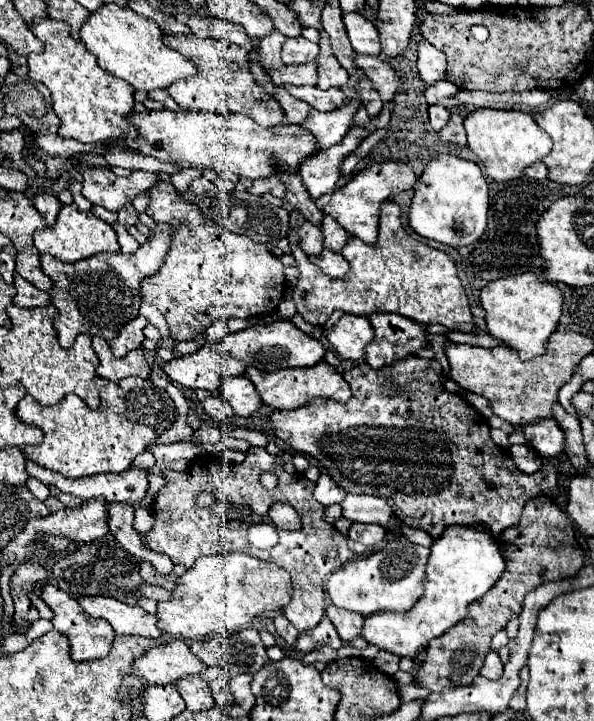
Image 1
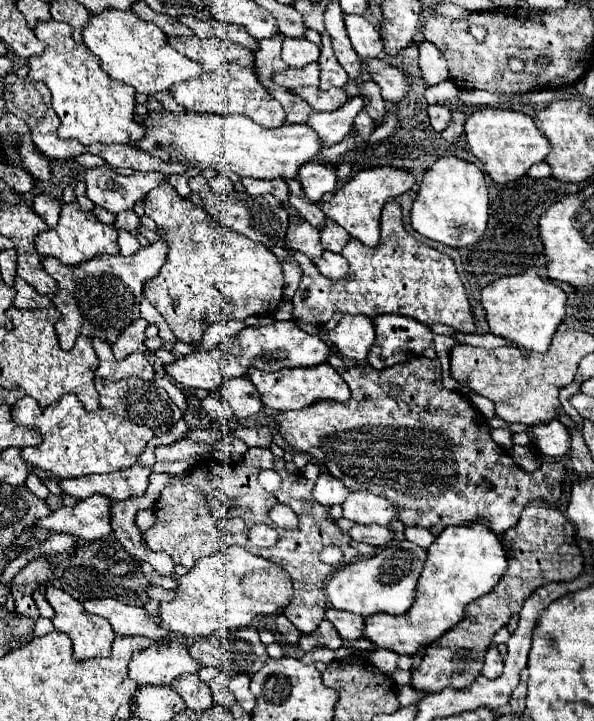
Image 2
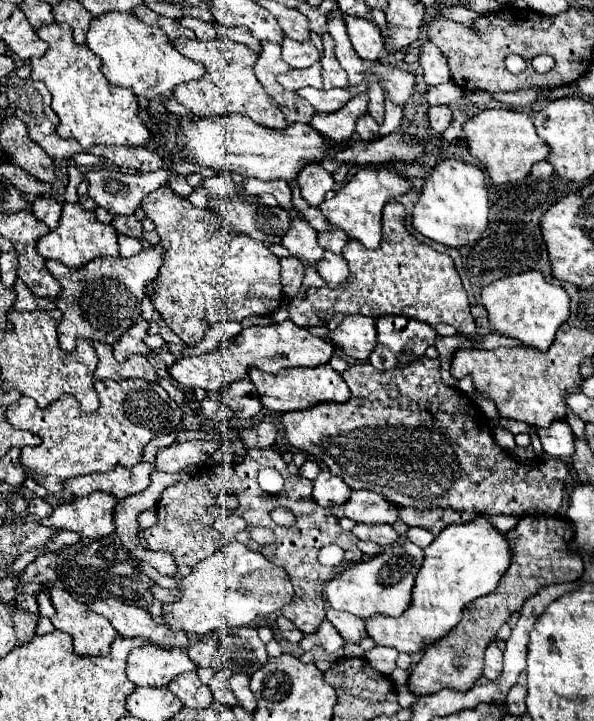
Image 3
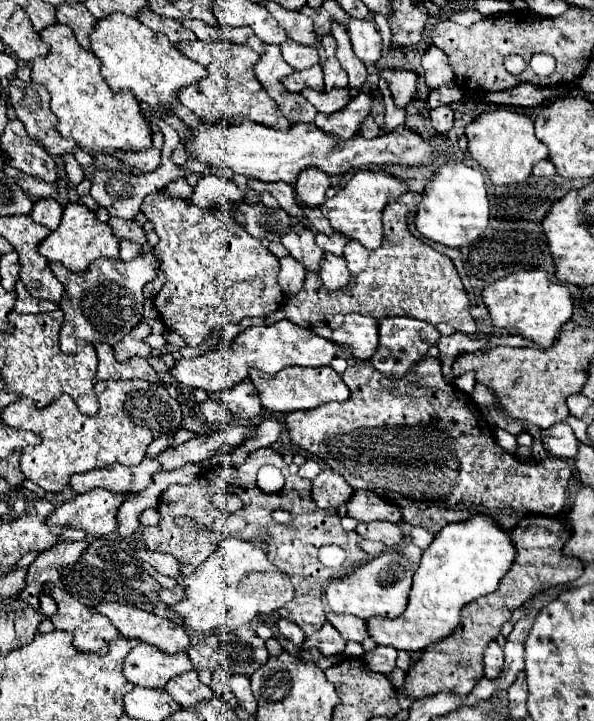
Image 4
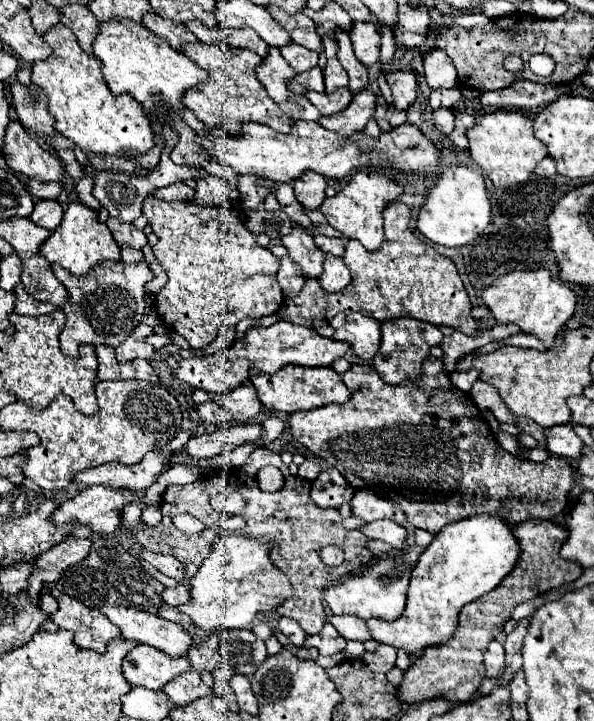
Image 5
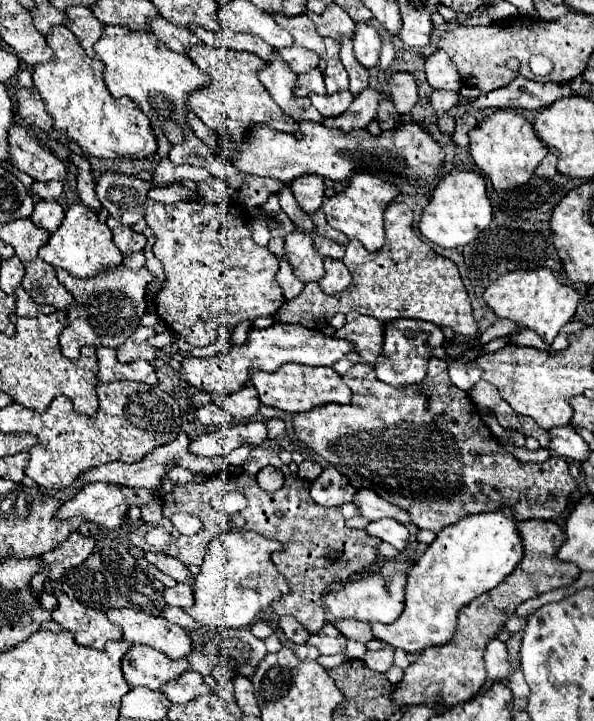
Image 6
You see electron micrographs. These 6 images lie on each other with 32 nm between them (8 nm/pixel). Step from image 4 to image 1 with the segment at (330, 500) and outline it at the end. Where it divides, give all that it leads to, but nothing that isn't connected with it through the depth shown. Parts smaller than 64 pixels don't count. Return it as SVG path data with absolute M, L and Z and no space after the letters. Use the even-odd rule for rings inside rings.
M322 474L316 482L316 488L314 488L314 498L322 504L322 506L330 506L330 504L340 504L344 500L346 492L338 488L338 484L328 476L328 474Z

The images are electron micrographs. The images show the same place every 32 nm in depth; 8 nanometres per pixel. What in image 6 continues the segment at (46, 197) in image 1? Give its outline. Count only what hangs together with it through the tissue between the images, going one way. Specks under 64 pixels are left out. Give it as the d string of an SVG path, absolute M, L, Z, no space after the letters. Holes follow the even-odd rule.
M40 200L40 202L34 206L34 212L32 212L32 216L30 216L30 220L32 220L36 226L40 226L40 228L44 228L44 230L48 230L48 232L54 232L54 230L60 226L62 218L64 218L62 206L60 206L58 202L46 202L46 200Z

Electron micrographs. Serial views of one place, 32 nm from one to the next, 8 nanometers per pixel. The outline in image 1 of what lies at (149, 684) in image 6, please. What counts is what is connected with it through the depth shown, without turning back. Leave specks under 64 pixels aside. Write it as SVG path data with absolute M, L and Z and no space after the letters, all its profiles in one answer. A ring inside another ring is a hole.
M184 640L150 648L144 656L134 660L134 672L144 684L174 684L182 676L202 674L206 668L208 666L192 654Z

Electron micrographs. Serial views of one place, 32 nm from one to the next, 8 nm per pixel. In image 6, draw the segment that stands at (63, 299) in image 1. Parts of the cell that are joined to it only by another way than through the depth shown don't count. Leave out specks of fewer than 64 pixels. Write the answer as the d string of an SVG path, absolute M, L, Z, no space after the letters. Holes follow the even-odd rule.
M124 264L102 270L90 278L74 278L62 268L56 268L60 284L74 296L72 306L68 306L68 326L60 334L60 350L66 358L76 358L82 346L108 346L118 348L128 340L128 336L140 324L140 318L146 312L144 296L146 284L154 280L148 268L130 270Z

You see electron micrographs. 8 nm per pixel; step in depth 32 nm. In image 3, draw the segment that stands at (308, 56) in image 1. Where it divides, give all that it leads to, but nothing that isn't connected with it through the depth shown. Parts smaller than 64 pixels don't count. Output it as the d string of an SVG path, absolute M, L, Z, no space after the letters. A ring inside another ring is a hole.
M284 38L282 42L282 60L290 64L290 68L308 68L310 64L320 60L320 52L312 42L298 42L292 38Z

